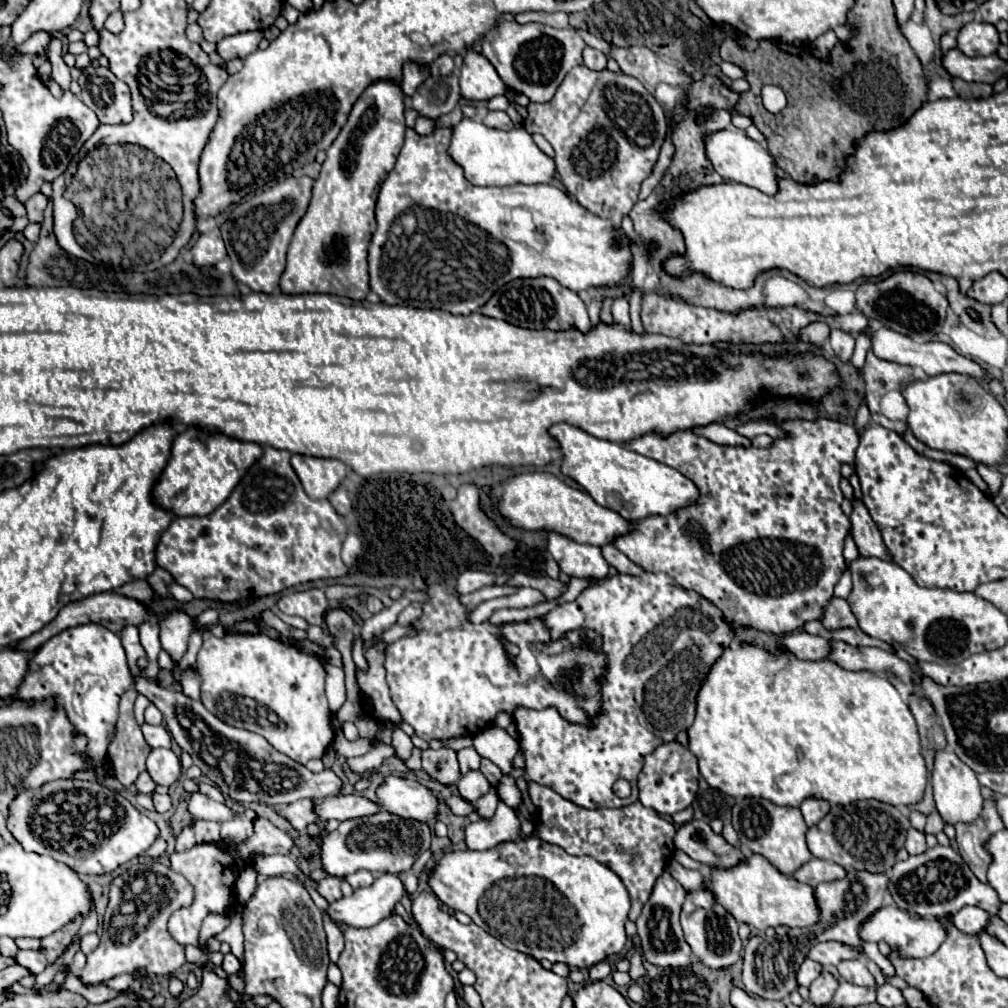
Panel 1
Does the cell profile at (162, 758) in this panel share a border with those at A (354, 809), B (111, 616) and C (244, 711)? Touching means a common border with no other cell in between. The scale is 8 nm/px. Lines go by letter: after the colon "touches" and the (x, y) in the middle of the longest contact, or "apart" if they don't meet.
A: apart
B: apart
C: apart

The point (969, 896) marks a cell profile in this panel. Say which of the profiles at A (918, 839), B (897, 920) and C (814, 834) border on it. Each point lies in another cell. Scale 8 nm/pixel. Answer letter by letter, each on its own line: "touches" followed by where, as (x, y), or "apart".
A: touches (919, 853)
B: touches (900, 908)
C: touches (892, 867)

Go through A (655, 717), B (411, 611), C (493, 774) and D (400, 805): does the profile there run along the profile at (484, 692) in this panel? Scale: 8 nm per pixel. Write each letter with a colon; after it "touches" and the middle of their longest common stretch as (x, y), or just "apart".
A: touches (601, 674)
B: touches (421, 614)
C: apart
D: apart

